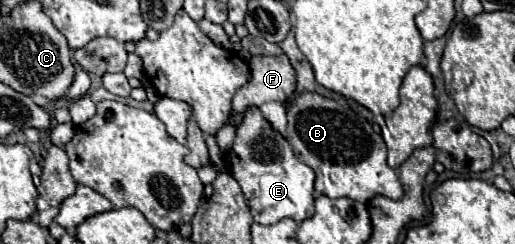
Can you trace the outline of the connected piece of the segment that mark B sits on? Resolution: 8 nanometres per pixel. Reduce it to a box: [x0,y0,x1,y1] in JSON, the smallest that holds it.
[288,92,402,202]

